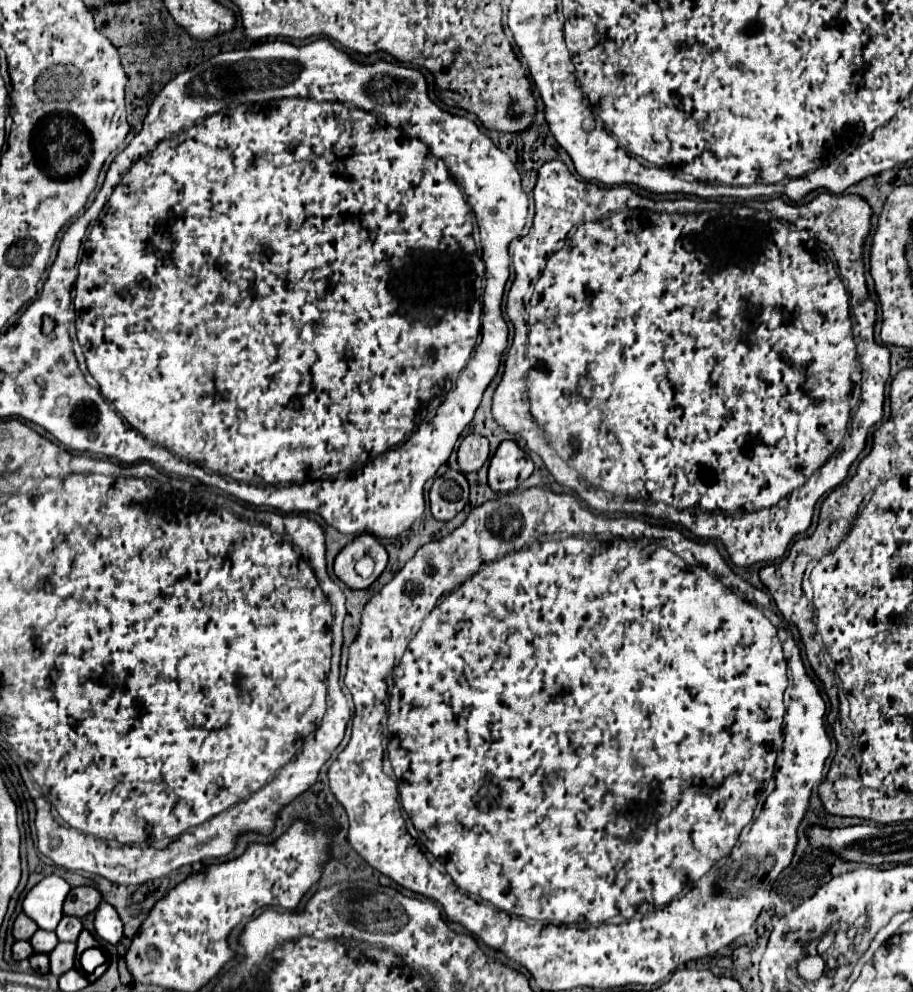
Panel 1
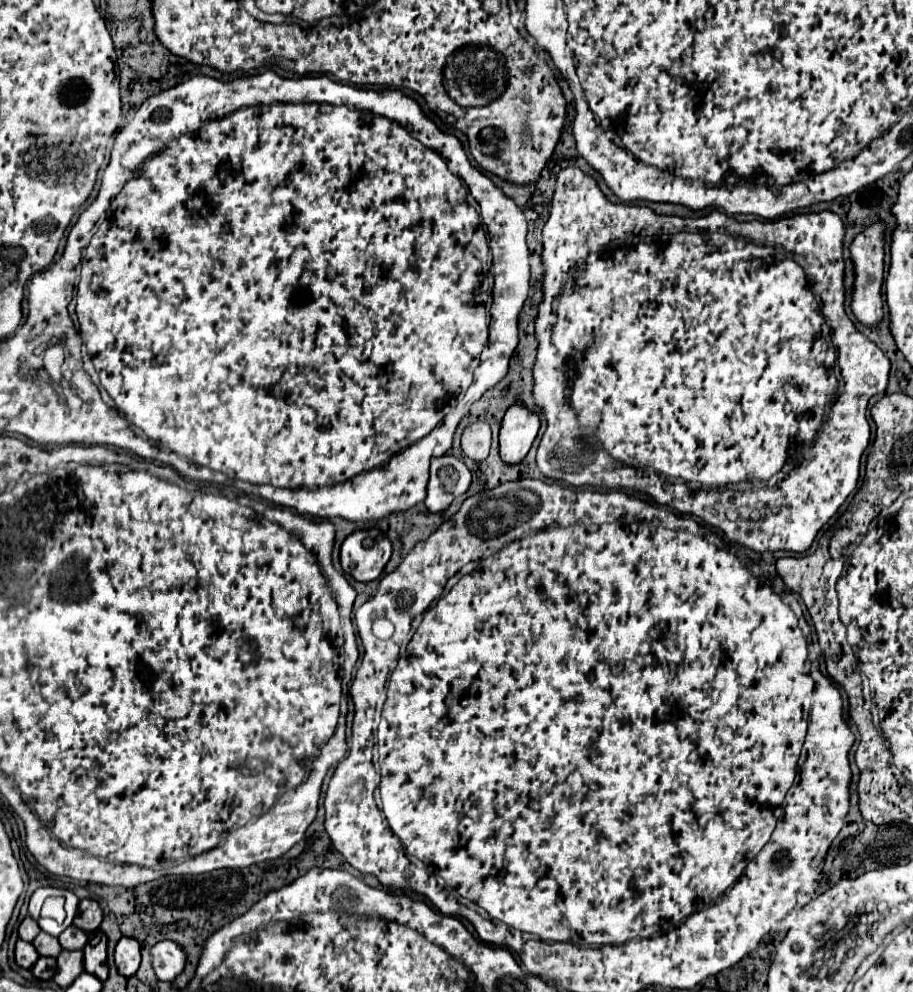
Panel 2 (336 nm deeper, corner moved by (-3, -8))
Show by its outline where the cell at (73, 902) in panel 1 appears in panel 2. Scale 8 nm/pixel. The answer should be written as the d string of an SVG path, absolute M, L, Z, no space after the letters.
M81 900L79 902L79 912L73 920L73 924L85 932L93 932L99 928L103 920L103 910L97 904L97 900Z

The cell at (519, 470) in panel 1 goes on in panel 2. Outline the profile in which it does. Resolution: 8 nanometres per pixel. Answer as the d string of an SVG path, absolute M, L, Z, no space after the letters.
M515 402L513 406L509 406L501 422L501 434L499 434L501 458L507 464L521 462L527 456L539 432L539 426L541 426L539 414L529 410L523 402Z

